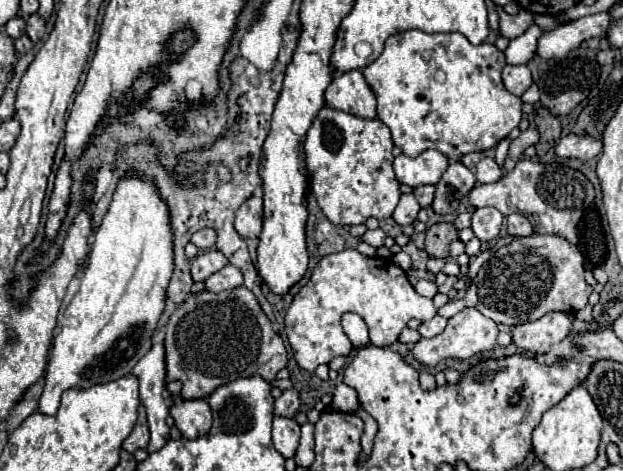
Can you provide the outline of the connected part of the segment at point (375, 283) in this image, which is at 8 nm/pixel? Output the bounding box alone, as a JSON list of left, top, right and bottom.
[284,250,436,372]

